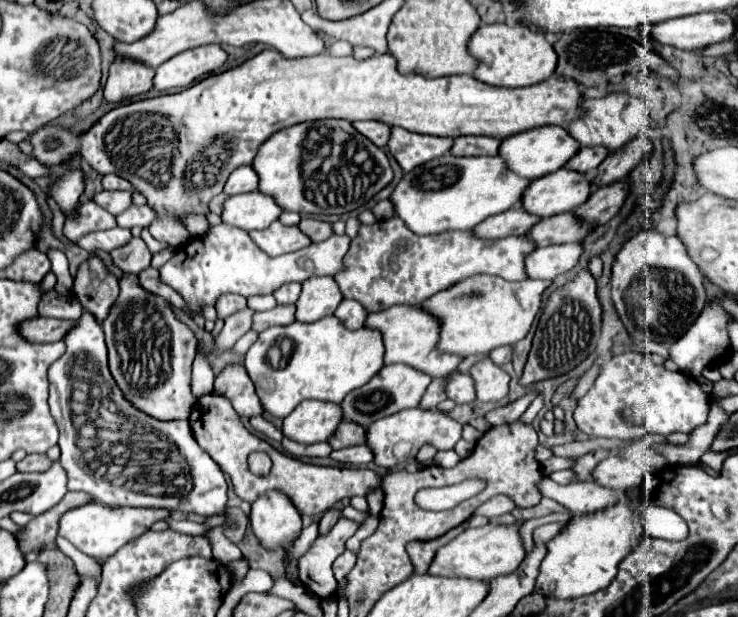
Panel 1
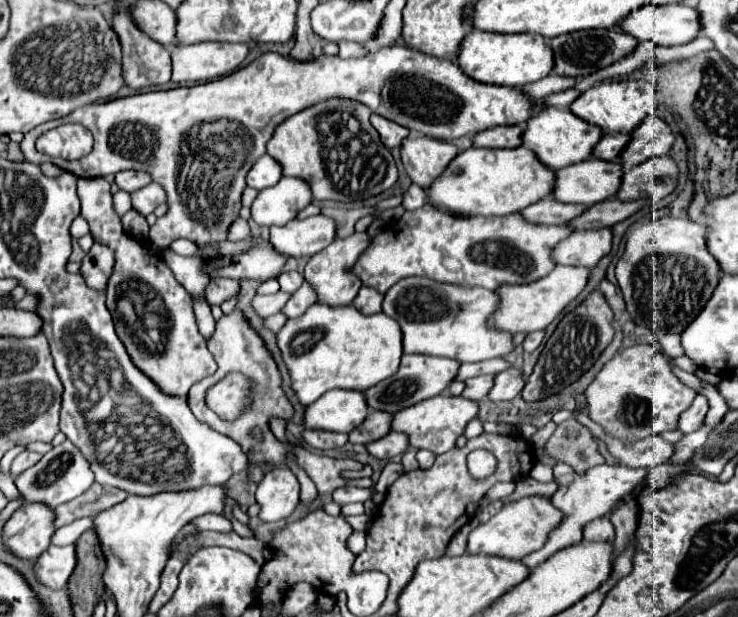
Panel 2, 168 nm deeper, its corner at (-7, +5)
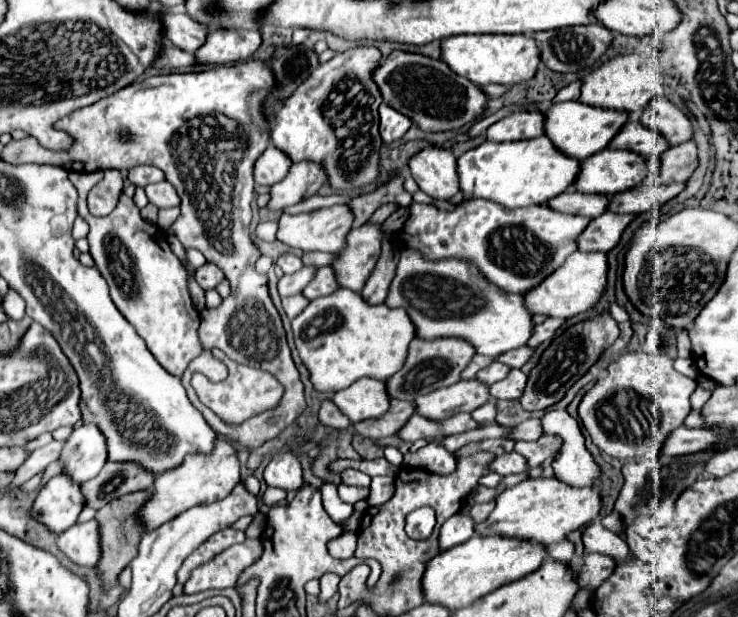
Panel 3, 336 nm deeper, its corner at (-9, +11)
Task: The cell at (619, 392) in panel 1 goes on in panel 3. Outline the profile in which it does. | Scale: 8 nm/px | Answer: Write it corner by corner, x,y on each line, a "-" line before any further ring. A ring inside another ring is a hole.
638,351
638,353
624,353
624,355
620,355
616,361
612,361
610,365
608,365
608,373
606,373
606,377
602,377
602,379
598,379
596,383
594,383
594,387
590,389
590,391
586,391
586,395
582,397
582,401
580,401
580,405
578,405
578,417
582,419
582,425
586,427
586,431
588,431
588,435
592,437
592,443
600,449
600,451
604,451
604,453
608,453
610,457
616,457
616,459
634,459
634,457
644,457
644,455
654,455
654,457
658,457
660,455
660,449
650,449
650,435
644,435
642,439
638,439
634,433
632,433
632,429
630,429
630,425
628,425
628,421
626,421
626,415
630,413
630,403
634,403
634,405
638,405
640,403
640,399
642,401
646,401
646,399
650,399
650,403
656,403
658,405
658,409
660,409
660,439
666,439
666,435
670,435
678,425
682,425
684,423
684,419
686,419
686,415
690,413
690,395
694,393
694,389
698,387
698,383
694,381
694,379
688,379
686,375
682,375
682,373
678,373
674,367
672,367
672,359
668,357
668,355
650,355
650,353
644,353
644,351

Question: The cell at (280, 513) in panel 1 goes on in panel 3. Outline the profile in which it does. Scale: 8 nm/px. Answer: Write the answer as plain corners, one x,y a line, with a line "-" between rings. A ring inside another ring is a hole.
292,451
274,453
268,467
264,469
264,481
270,487
282,487
286,491
296,491
302,487
302,465

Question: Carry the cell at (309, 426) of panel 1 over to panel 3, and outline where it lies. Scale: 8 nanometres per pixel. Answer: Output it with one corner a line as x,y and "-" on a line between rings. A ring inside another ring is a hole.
370,377
356,381
344,391
338,391
332,399
342,409
342,413
346,413
350,423
380,417
390,409
386,381
376,381

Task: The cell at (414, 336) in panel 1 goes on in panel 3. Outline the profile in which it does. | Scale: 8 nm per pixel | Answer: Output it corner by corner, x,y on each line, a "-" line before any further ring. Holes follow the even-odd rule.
414,249
400,251
396,277
390,285
386,305
404,307
416,325
418,337
460,337
466,339
476,353
490,359
524,347
534,331
534,315
528,311
522,295
492,285
472,261
458,257
432,261

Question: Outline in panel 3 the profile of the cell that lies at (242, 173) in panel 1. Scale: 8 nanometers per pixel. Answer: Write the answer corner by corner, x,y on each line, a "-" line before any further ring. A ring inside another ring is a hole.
270,145
262,153
262,157
258,157
258,161
254,163
254,179
258,185
274,185
280,179
284,179
290,165
292,165
290,157
286,157
286,153

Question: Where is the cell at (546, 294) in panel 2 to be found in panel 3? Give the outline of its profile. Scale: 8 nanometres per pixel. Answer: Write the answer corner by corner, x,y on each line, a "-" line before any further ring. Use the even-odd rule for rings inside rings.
576,251
564,261
564,265
560,269
556,269
548,279
544,279
542,285
532,289
524,297
526,297
528,309
534,315
544,313
548,317
568,319
568,317
586,313
588,309
596,307
596,303
606,293
606,285
608,285
608,257
606,257
606,253
602,253
602,251
592,251
592,253

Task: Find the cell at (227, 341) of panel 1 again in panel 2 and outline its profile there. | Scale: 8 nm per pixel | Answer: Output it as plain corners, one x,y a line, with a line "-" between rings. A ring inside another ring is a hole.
274,293
274,295
256,295
252,299
252,309
260,315
260,317
268,317
280,311
280,307
286,303
290,295
288,293

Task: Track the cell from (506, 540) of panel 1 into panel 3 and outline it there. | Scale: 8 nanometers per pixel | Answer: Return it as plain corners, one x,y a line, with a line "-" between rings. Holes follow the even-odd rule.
530,477
506,491
496,499
496,509
488,521
476,527
484,535
506,535
518,539
534,539
538,543
560,543
568,533
590,523
602,509
598,487
572,487
556,477

